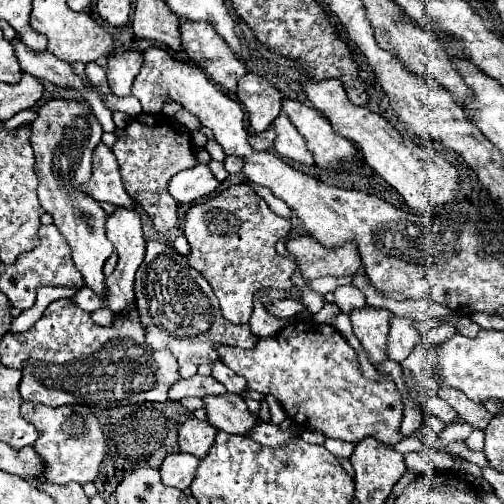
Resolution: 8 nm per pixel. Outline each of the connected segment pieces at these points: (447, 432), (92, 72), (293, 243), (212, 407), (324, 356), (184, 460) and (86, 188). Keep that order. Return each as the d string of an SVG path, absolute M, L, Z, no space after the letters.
M456 423L456 425L448 425L440 435L438 435L438 441L436 441L436 447L442 447L442 445L448 445L448 443L454 443L454 441L466 441L466 437L472 433L472 425L470 423Z
M88 63L88 65L86 65L86 75L88 75L88 79L94 83L94 87L98 87L102 93L110 93L106 73L104 73L104 69L102 69L98 63Z
M302 235L298 239L286 241L286 249L296 257L304 279L316 279L326 275L346 277L354 275L362 265L354 241L330 249L324 247L320 241L314 241L310 235Z
M234 393L204 397L204 403L208 413L208 423L232 435L250 433L250 429L254 429L254 421L258 421L258 417L248 411L244 399Z
M312 319L292 321L276 335L258 339L250 351L222 345L218 353L224 365L246 379L250 391L274 395L300 429L352 443L368 435L386 445L396 445L404 439L400 433L402 397L394 381L368 381L360 371L356 351L330 325L320 325Z
M172 453L164 459L162 467L160 467L160 475L162 475L162 483L168 487L178 487L178 489L186 489L190 487L196 467L198 467L198 457L188 455L188 453Z
M100 143L92 157L92 177L82 185L82 193L94 197L94 201L108 202L132 209L134 203L122 187L122 177L112 149Z

